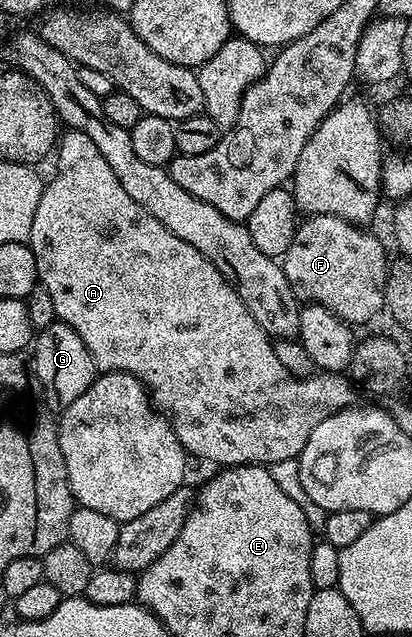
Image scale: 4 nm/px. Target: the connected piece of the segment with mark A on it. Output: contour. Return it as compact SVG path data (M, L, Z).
M65 130L58 139L56 159L57 176L44 185L44 192L38 201L38 209L34 212L34 225L30 225L30 237L27 244L34 253L39 286L44 287L46 293L50 293L50 298L54 300L54 313L57 320L70 325L70 329L74 329L74 333L82 337L82 345L90 349L90 357L96 363L97 372L125 371L140 380L150 392L150 398L156 410L168 420L168 424L174 429L178 441L189 456L197 455L200 459L221 463L219 466L224 469L245 465L271 465L291 459L299 460L306 441L310 441L310 433L314 433L317 425L322 425L326 417L344 411L357 402L356 384L344 373L317 373L309 379L299 379L286 373L282 361L278 361L278 356L274 354L273 340L262 329L262 325L258 325L258 321L250 317L250 309L242 305L242 297L238 297L238 293L226 281L226 277L218 273L218 269L214 269L214 265L210 265L210 261L206 261L206 257L202 257L202 253L198 253L194 245L182 241L182 237L174 237L174 233L170 233L170 229L166 229L162 221L150 217L150 213L146 213L146 209L142 209L142 205L138 205L138 201L134 201L134 197L130 197L126 189L122 189L118 177L114 177L114 169L110 169L106 157L98 153L94 141L90 141L86 133Z

